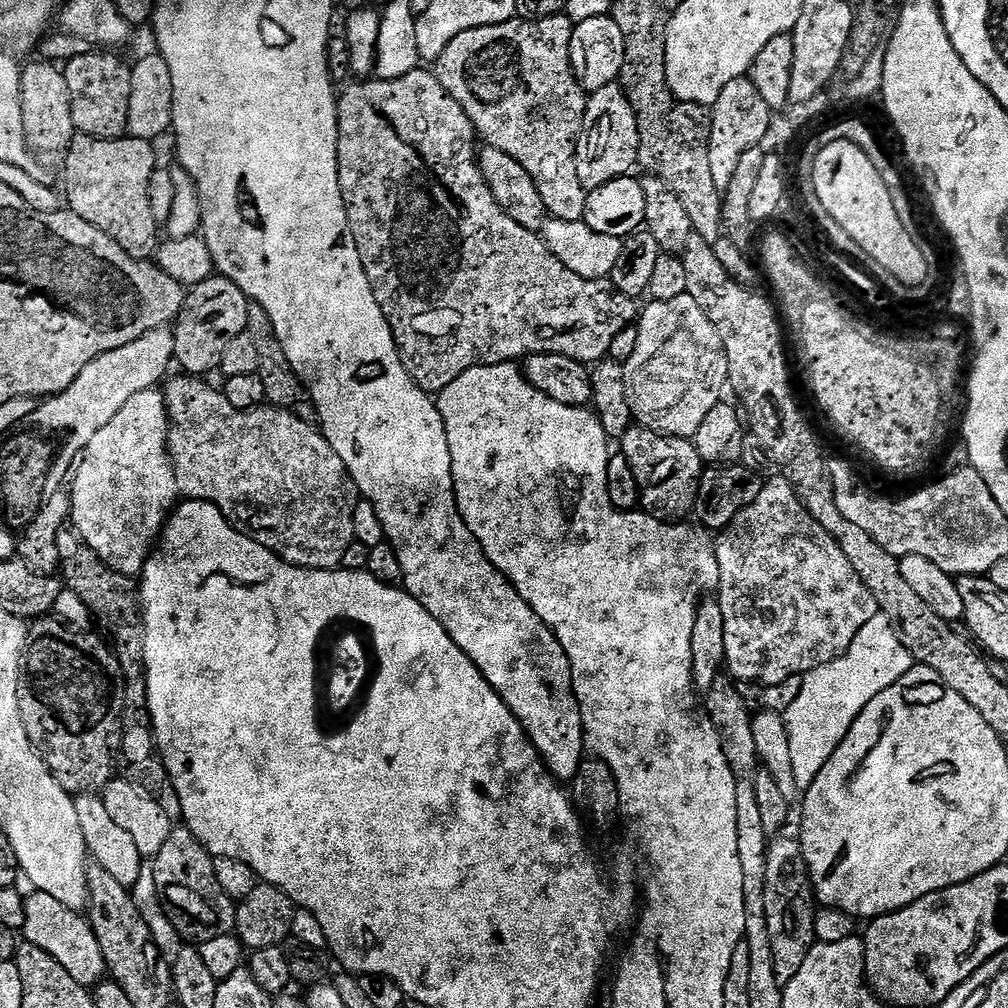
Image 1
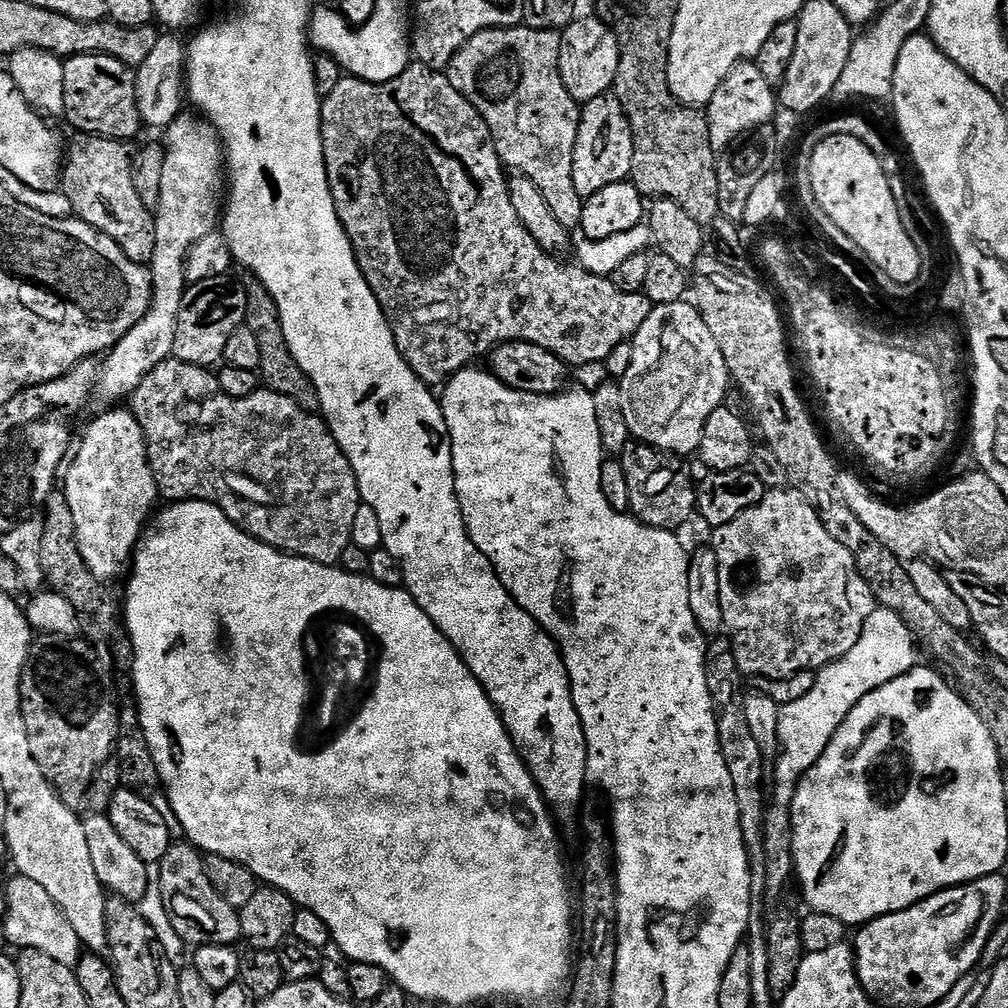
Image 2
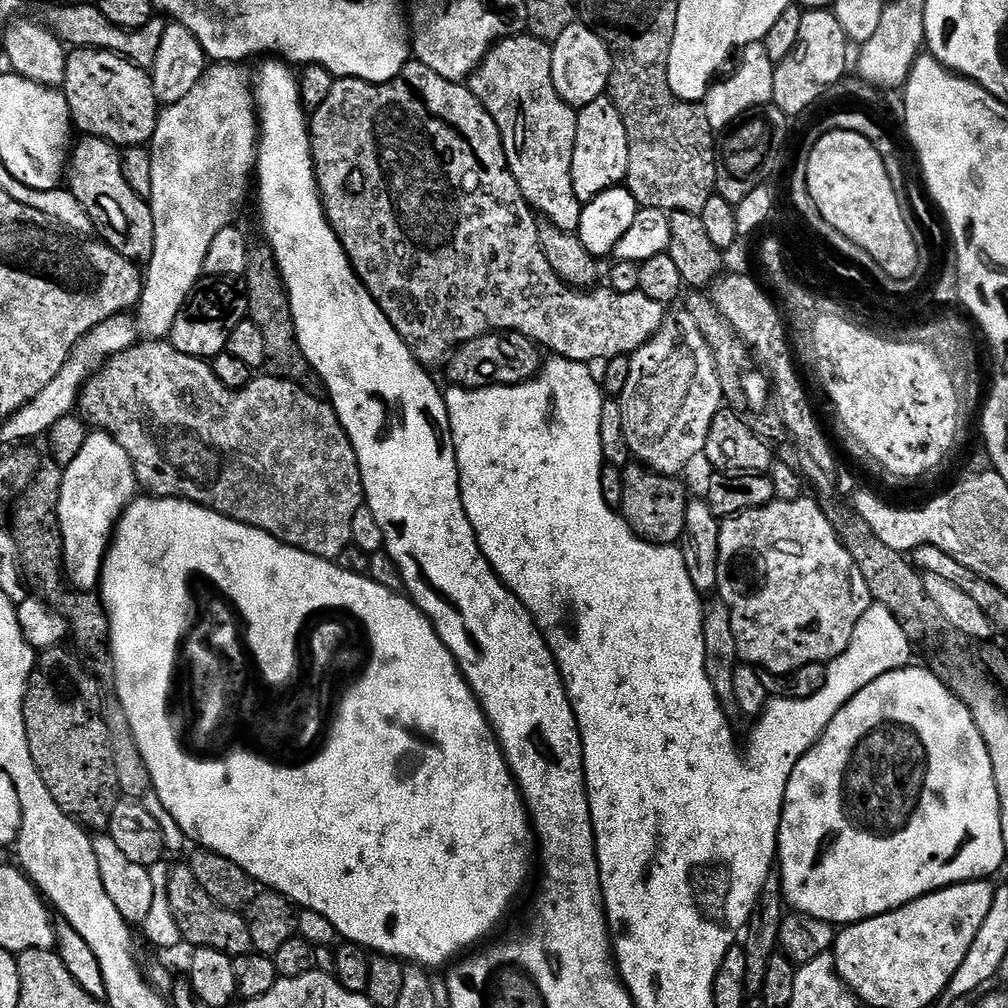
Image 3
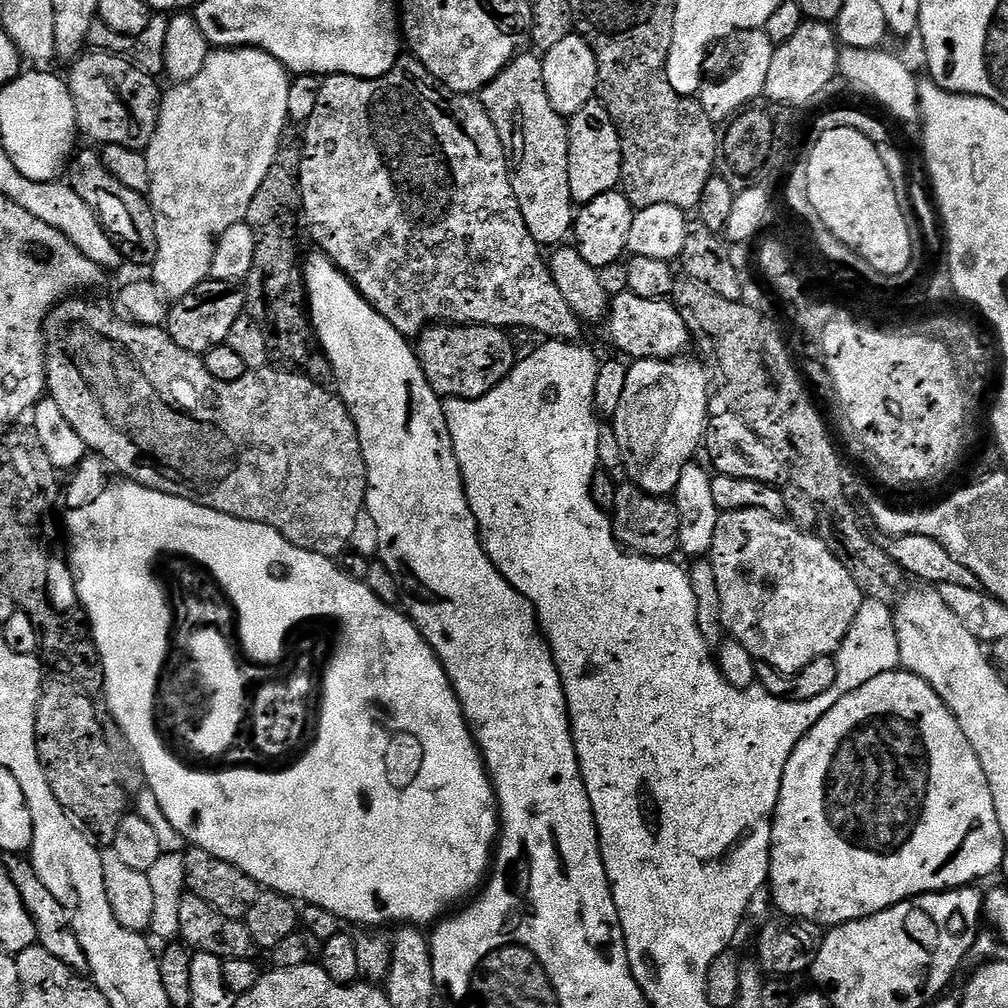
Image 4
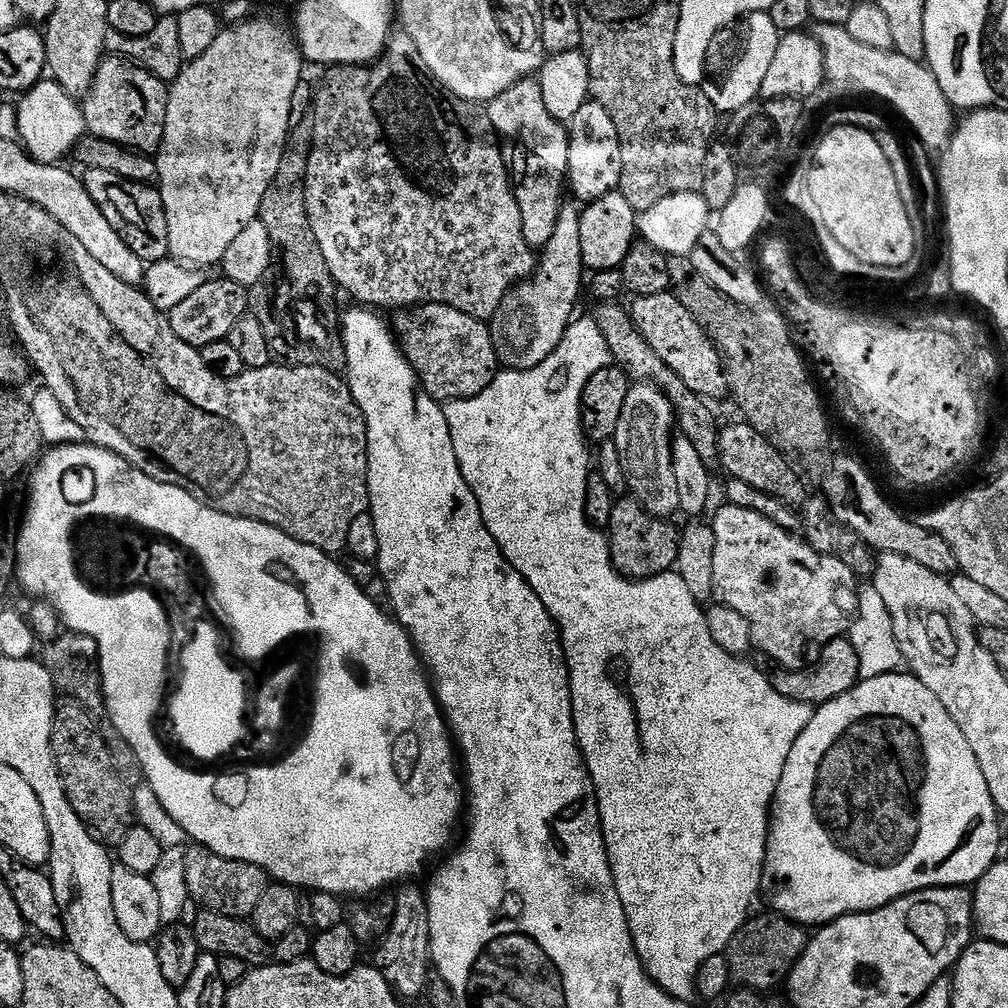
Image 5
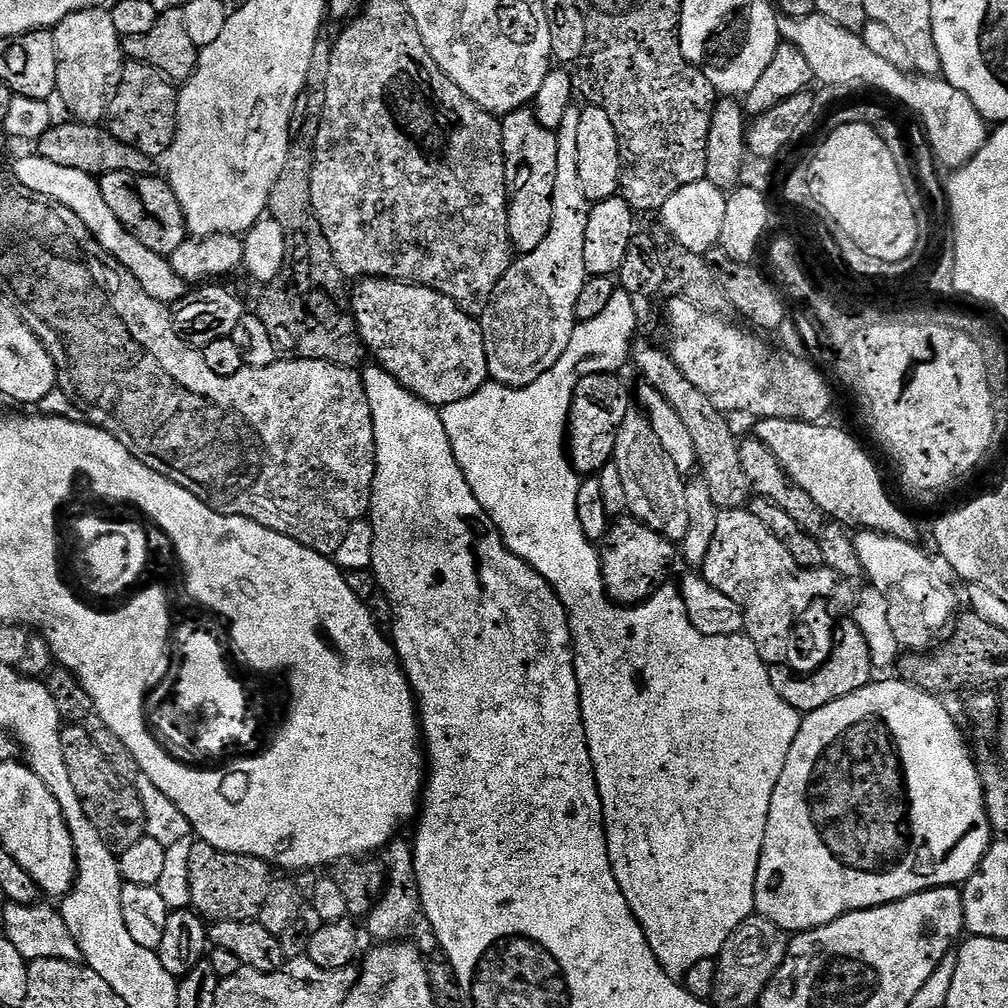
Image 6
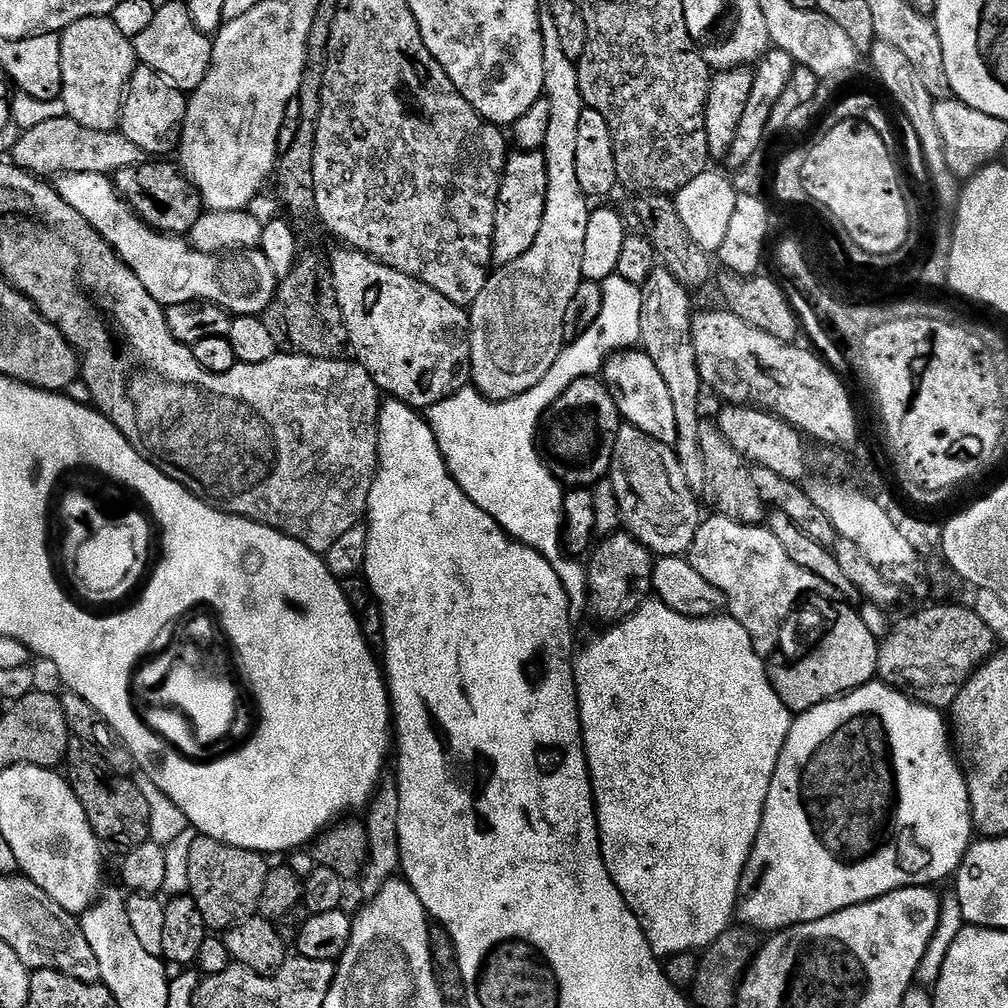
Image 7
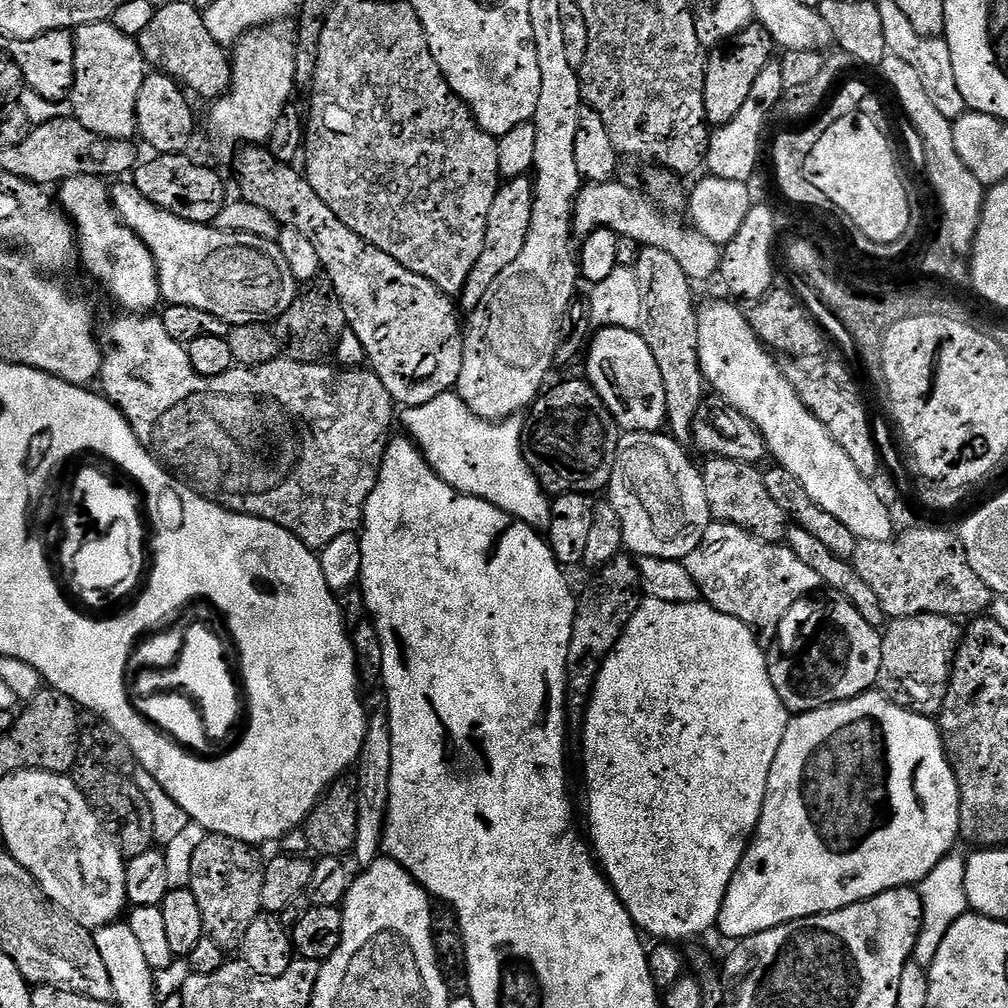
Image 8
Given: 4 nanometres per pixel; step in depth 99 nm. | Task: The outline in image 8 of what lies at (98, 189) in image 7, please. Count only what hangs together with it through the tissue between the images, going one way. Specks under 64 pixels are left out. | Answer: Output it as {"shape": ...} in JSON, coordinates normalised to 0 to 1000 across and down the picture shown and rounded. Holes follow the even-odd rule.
{"shape":[[[119,181],[116,187],[110,188],[111,201],[115,204],[115,210],[119,213],[123,223],[129,228],[133,228],[141,236],[141,240],[149,248],[149,252],[155,261],[155,271],[159,277],[159,293],[167,302],[176,302],[177,304],[192,304],[192,308],[204,308],[204,312],[212,312],[212,315],[216,315],[223,323],[244,323],[245,321],[269,322],[277,313],[284,312],[284,308],[288,308],[288,304],[293,300],[296,293],[296,280],[292,276],[292,272],[288,268],[288,264],[284,260],[284,256],[280,252],[277,241],[273,238],[265,238],[264,236],[256,236],[252,232],[244,232],[243,230],[222,230],[219,226],[207,224],[205,222],[193,222],[192,220],[185,220],[181,216],[177,216],[173,212],[169,212],[165,208],[161,208],[157,204],[153,204],[153,200],[149,200],[136,188],[134,182]]]}

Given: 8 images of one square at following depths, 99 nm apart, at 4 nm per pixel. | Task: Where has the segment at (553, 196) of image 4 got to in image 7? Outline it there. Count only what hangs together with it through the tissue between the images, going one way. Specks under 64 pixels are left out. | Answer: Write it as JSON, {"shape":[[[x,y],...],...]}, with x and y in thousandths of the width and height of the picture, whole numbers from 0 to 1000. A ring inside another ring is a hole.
{"shape":[[[509,150],[500,160],[500,174],[496,176],[488,237],[489,263],[510,260],[518,256],[518,252],[522,252],[526,244],[530,244],[530,236],[534,236],[534,228],[538,228],[538,212],[542,212],[543,191],[544,166],[539,150]]]}

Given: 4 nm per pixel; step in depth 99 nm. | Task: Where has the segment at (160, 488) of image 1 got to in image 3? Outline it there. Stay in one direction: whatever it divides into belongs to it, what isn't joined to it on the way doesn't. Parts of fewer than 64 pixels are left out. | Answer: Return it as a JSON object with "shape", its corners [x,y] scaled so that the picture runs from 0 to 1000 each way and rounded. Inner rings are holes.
{"shape":[[[91,427],[77,452],[63,464],[60,497],[56,505],[63,539],[63,566],[72,581],[98,580],[103,553],[115,526],[115,518],[136,495],[133,462],[125,446],[107,429]]]}

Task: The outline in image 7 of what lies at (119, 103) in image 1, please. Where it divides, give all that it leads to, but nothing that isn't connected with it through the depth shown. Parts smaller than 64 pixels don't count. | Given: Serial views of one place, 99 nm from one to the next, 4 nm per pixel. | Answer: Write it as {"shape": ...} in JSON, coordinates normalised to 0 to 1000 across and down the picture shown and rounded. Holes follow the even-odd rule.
{"shape":[[[136,66],[127,82],[127,92],[123,95],[123,109],[119,114],[117,130],[133,145],[137,145],[144,156],[167,157],[179,146],[183,122],[187,116],[187,95],[177,85],[170,83],[157,69]]]}

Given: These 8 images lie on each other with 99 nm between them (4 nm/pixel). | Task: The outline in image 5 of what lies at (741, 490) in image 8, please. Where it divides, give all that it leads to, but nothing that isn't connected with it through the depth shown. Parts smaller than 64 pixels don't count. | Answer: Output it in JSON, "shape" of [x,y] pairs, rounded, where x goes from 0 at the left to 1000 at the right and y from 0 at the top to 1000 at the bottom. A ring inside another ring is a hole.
{"shape":[[[615,300],[596,301],[589,311],[593,327],[597,327],[601,343],[605,343],[610,364],[618,367],[624,378],[642,379],[656,385],[662,391],[667,407],[671,411],[674,432],[685,435],[685,439],[688,440],[688,446],[692,446],[696,458],[700,458],[703,462],[709,461],[714,455],[714,425],[706,414],[705,407],[702,406],[703,398],[688,387],[685,387],[685,383],[681,383],[681,379],[677,379],[677,375],[673,375],[673,371],[669,371],[669,367],[665,367],[665,363],[661,363],[661,359],[653,355],[653,351],[649,351],[641,335],[633,331],[624,307],[620,303],[618,306],[617,303]]]}

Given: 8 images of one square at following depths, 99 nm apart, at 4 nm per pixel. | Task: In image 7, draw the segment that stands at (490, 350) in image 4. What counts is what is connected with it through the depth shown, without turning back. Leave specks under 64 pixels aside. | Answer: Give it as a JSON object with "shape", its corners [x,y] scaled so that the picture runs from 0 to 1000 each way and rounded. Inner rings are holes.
{"shape":[[[333,244],[327,257],[327,269],[329,287],[333,289],[335,304],[339,308],[348,348],[353,348],[352,356],[369,372],[378,390],[390,397],[398,397],[408,405],[424,407],[454,391],[454,387],[465,384],[468,376],[468,324],[464,322],[465,311],[461,307],[418,278],[399,272],[399,268],[391,268],[352,246]]]}

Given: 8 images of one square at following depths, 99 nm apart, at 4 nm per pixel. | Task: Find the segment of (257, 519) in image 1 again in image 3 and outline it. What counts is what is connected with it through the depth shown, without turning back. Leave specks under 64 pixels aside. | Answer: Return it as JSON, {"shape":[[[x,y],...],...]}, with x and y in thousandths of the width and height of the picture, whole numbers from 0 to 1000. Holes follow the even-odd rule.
{"shape":[[[167,337],[155,338],[155,353],[163,357],[163,365],[159,365],[159,369],[163,369],[167,377],[171,377],[171,397],[179,397],[179,401],[183,401],[183,405],[175,405],[175,409],[183,409],[183,417],[175,417],[175,421],[183,421],[183,425],[171,425],[171,440],[167,440],[167,452],[175,456],[175,484],[183,488],[183,496],[190,492],[188,497],[190,500],[199,500],[200,503],[212,506],[224,514],[235,516],[244,522],[252,522],[304,550],[312,550],[320,556],[336,557],[339,546],[343,546],[349,540],[347,521],[351,519],[351,510],[355,510],[355,506],[362,503],[362,498],[359,470],[355,466],[351,442],[328,400],[321,399],[321,402],[317,402],[311,390],[298,385],[292,379],[277,377],[269,371],[255,372],[242,385],[225,385],[220,383],[220,379],[216,379],[216,375],[210,369],[209,360],[181,351]]]}

